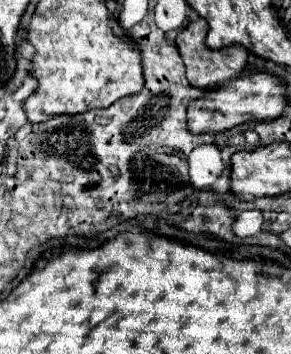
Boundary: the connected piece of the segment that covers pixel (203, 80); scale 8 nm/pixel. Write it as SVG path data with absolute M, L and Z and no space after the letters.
M197 19L193 23L189 23L183 31L179 31L177 35L177 47L179 47L179 55L183 57L183 65L187 71L187 81L193 87L199 89L209 89L213 85L225 83L229 79L233 79L235 75L239 75L247 63L247 49L241 45L231 45L227 49L217 49L211 51L205 47L205 35L207 35L207 21L205 19Z

